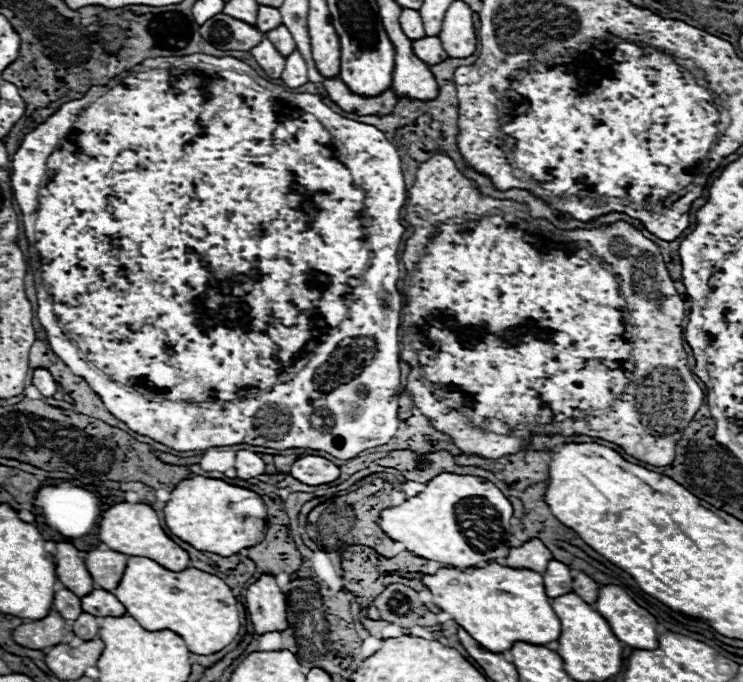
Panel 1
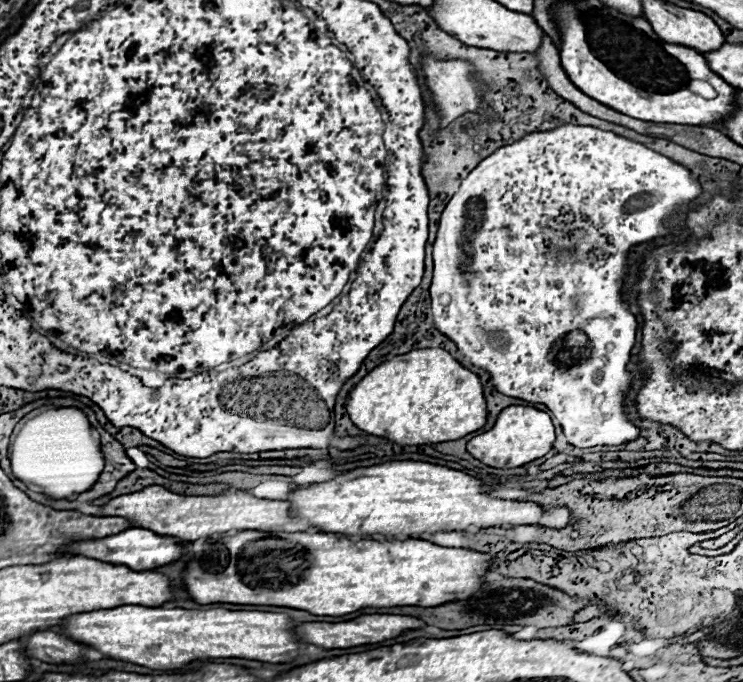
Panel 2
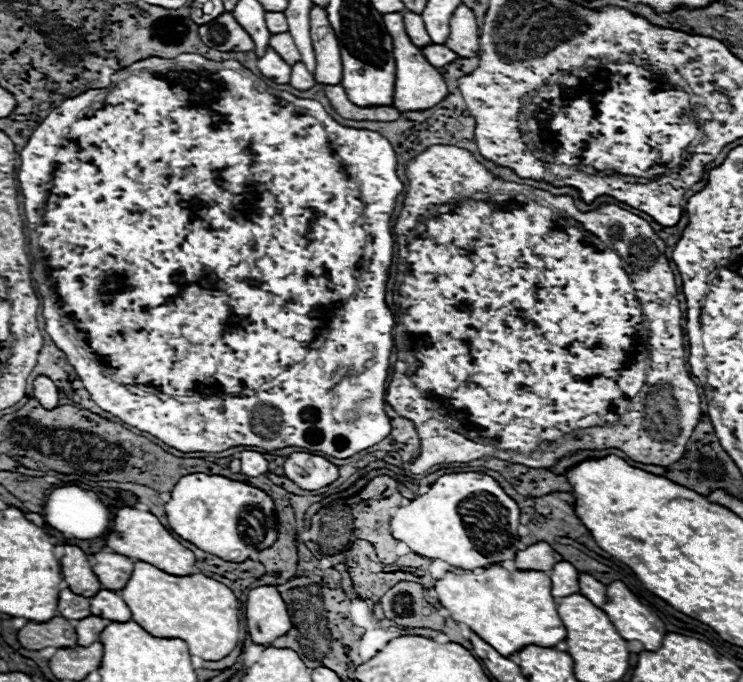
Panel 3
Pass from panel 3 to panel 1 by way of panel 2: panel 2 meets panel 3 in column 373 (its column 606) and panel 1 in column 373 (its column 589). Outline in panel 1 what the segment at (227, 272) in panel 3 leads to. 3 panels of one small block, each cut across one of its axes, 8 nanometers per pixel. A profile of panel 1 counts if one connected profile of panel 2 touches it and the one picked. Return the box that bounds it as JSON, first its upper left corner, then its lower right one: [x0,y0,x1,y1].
[10,54,406,460]

